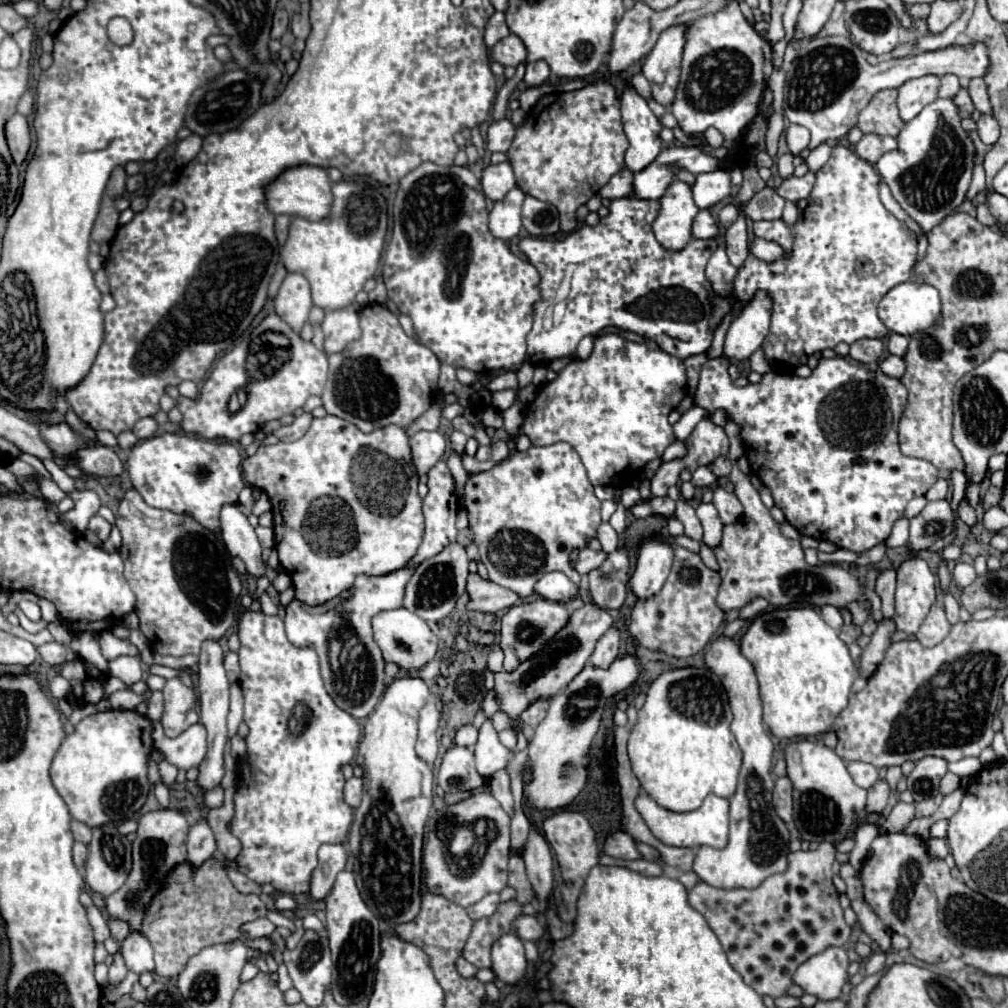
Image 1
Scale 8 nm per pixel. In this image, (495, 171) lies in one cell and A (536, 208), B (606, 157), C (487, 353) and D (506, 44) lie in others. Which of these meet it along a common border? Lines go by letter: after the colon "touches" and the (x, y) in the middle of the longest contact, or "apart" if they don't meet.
A: apart
B: touches (513, 172)
C: touches (482, 188)
D: apart

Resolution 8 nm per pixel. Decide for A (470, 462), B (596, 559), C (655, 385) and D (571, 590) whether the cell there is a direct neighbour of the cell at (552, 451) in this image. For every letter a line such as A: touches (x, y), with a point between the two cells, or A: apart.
A: touches (483, 470)
B: touches (575, 570)
C: touches (576, 452)
D: touches (551, 572)

